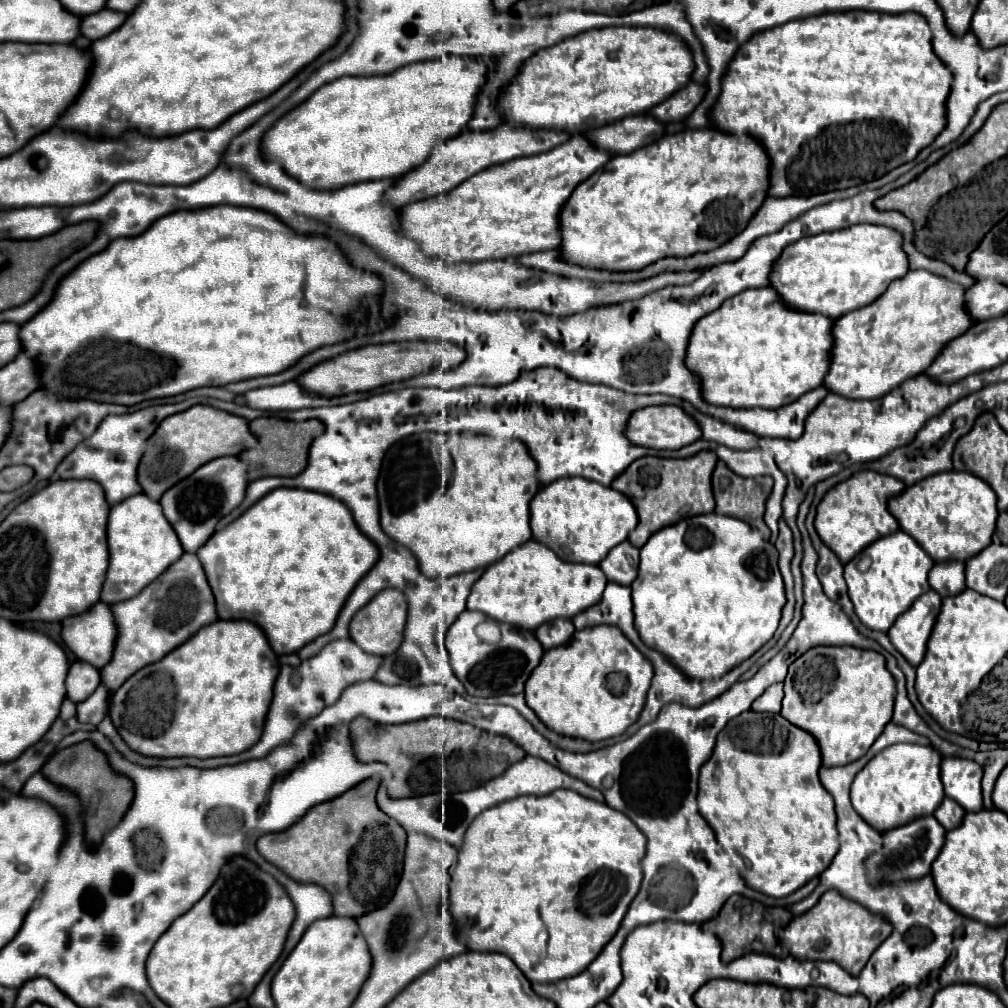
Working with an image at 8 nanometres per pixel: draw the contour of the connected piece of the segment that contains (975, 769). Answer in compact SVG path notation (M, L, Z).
M948 756L942 760L942 784L948 798L956 800L964 810L976 812L984 808L982 802L984 770L974 760Z

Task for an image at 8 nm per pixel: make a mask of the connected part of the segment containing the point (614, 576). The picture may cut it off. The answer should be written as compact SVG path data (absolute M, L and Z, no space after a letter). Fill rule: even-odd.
M626 540L624 544L612 548L612 552L600 562L600 568L604 568L604 574L608 576L610 582L630 586L638 574L638 562L640 550Z

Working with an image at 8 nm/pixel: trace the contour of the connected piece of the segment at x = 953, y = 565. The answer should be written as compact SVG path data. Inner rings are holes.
M948 560L948 562L934 564L934 568L930 570L930 576L928 576L928 582L936 592L940 592L942 598L960 594L960 590L966 588L964 562Z

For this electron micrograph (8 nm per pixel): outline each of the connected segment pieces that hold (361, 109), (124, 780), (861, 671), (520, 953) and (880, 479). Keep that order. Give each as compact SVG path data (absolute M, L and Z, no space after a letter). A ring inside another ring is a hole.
M442 56L438 60L424 60L424 62L414 62L408 66L402 66L396 72L384 74L384 76L348 76L348 78L338 78L336 82L324 84L322 88L318 88L304 104L300 104L298 108L294 108L290 114L286 114L284 118L280 118L280 122L276 122L262 138L262 152L266 160L278 162L290 176L294 176L296 180L318 188L318 190L334 190L334 188L342 188L348 184L356 184L356 182L366 182L366 180L386 180L386 178L398 178L408 174L410 170L414 170L416 166L420 166L430 152L434 150L438 140L448 140L458 136L468 122L474 116L474 108L476 108L476 98L482 90L482 86L488 80L490 74L490 64L484 60L474 60L474 58L462 58L462 56Z
M84 740L74 746L58 750L42 766L42 772L54 784L60 784L60 786L76 792L82 806L88 806L90 796L92 796L92 826L86 826L86 842L88 844L98 844L108 830L118 826L134 800L134 782L128 776L112 770L106 754L102 750L98 750L90 740Z
M816 646L804 652L804 656L800 656L788 670L788 676L784 680L782 716L816 736L822 748L824 766L842 766L864 756L874 740L882 734L884 726L892 718L894 696L896 682L894 676L888 672L882 654L854 646Z
M560 790L552 792L548 796L518 796L516 800L508 800L504 804L498 804L496 808L484 810L474 822L472 828L468 828L464 836L464 844L460 846L458 862L452 870L452 882L450 882L450 896L452 896L452 916L456 922L456 930L460 938L472 946L470 950L478 952L502 952L510 956L516 966L526 974L530 982L556 982L568 976L576 976L588 968L588 964L600 954L600 950L612 940L612 936L618 932L618 926L628 912L628 906L636 898L642 882L642 866L640 860L646 854L646 836L640 832L640 828L622 812L610 808L606 802L588 800L586 796L580 796L572 790Z
M874 470L856 472L848 480L830 488L818 504L818 514L814 520L818 536L836 552L836 556L840 556L842 564L850 562L864 546L898 530L898 520L888 512L888 500L904 488L906 484L894 476L878 474Z

